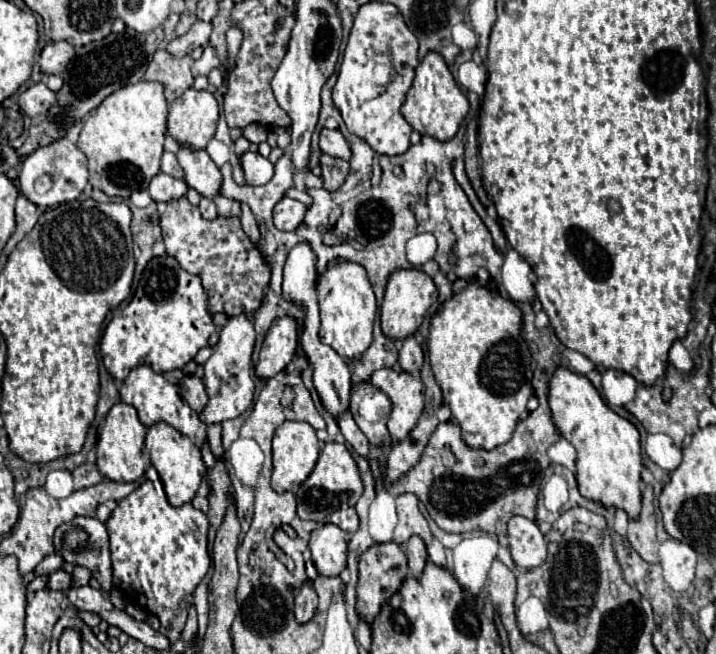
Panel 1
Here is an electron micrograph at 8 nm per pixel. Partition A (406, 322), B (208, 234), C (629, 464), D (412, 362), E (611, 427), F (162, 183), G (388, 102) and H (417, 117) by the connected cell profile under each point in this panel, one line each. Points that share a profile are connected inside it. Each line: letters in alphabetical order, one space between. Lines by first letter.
A
B
C E
D
F
G
H

